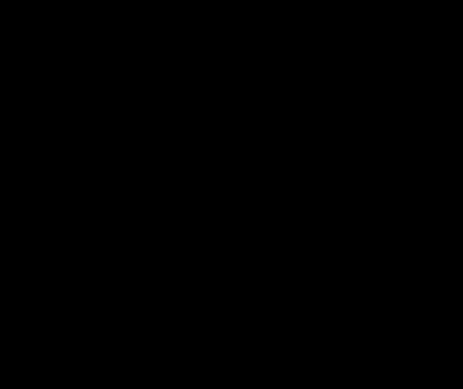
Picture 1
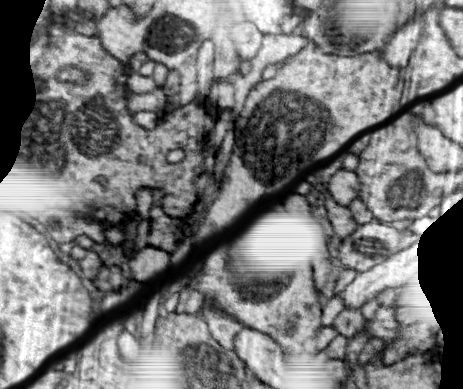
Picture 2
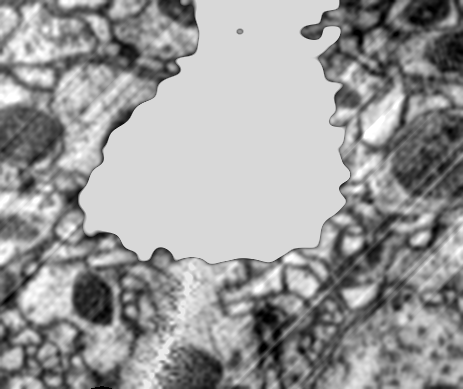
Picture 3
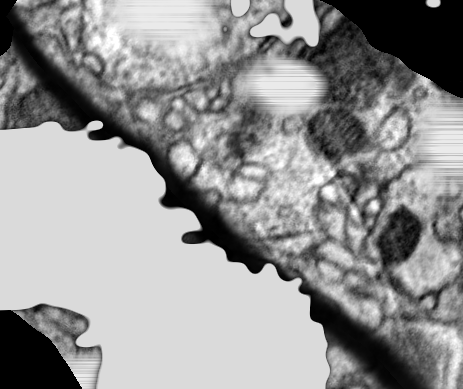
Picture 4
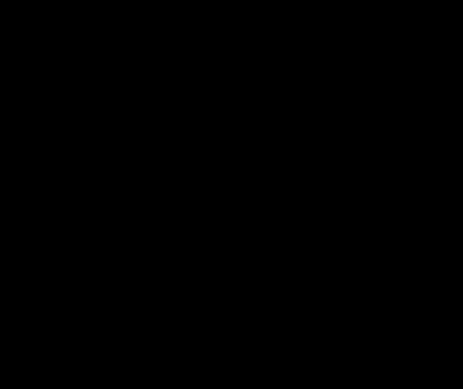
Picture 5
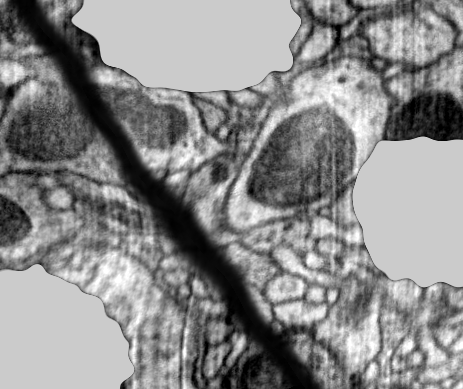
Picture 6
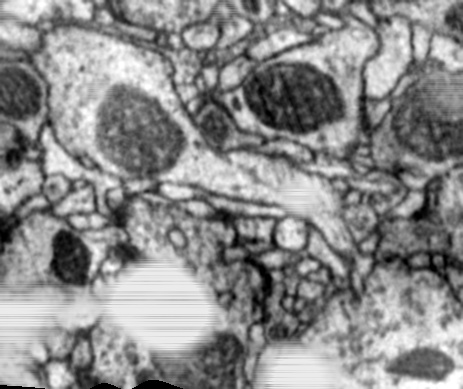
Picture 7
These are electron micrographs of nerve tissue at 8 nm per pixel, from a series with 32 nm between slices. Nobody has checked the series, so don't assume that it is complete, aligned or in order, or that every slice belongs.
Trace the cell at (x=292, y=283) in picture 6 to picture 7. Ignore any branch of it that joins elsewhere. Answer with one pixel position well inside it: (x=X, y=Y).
(x=42, y=250)

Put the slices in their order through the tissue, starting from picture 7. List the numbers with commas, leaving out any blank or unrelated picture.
7, 2, 3, 4, 6

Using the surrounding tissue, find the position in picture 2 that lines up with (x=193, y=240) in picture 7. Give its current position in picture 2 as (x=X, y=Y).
(x=171, y=170)

